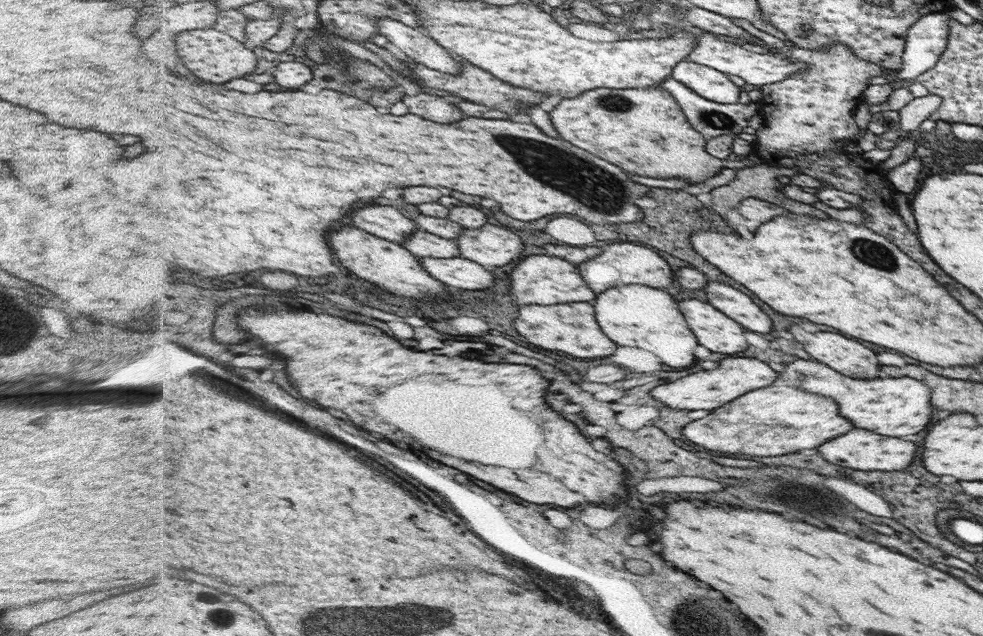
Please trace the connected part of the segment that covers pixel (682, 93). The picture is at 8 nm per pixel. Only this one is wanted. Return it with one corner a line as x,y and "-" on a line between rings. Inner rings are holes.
670,78
664,79
658,84
659,88
667,90
675,100
681,105
682,112
688,118
689,123
693,125
698,132
702,133
702,136
706,140
711,138
722,136
725,134
740,134
743,132
746,126
749,126
748,120
752,116
760,114
760,105
758,103
750,102
748,105
742,105
741,103
719,103
718,101
710,100
702,95
694,92
689,86
682,81

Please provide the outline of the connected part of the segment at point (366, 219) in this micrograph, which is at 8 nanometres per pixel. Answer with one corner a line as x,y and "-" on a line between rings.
366,206
356,210
352,220
358,228
400,244
418,228
410,215
394,206

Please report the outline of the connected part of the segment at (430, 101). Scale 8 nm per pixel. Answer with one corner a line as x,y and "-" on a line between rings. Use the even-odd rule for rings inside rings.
420,93
415,96
406,96
406,106
410,108
410,114
426,116
426,120
434,120
440,124
458,122
464,118
464,114
454,106
455,99

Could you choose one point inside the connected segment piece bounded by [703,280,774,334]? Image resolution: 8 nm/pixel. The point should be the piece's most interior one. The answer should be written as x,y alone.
747,312

